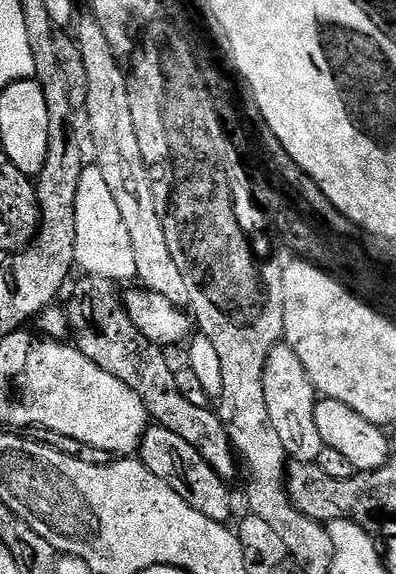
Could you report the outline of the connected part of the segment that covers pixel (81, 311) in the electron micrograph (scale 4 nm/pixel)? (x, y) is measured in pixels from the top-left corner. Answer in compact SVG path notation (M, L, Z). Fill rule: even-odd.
M100 275L82 277L78 283L78 288L74 291L74 296L70 299L70 304L65 304L64 307L65 313L70 319L73 346L77 347L80 353L84 353L84 357L88 357L88 361L100 365L100 369L104 369L104 373L112 373L112 377L124 381L124 385L128 385L128 389L136 392L144 401L147 416L157 426L176 433L176 437L184 437L184 441L188 441L188 445L192 445L192 449L199 451L218 470L223 479L233 480L236 459L230 446L230 434L227 433L221 418L215 412L213 415L206 407L197 407L178 388L179 376L174 375L172 369L168 369L168 361L164 361L163 348L157 347L152 341L148 341L148 337L144 337L144 333L140 333L140 329L136 329L136 325L132 325L132 317L128 317L120 291L118 295L118 287L119 284L115 280L105 279Z

